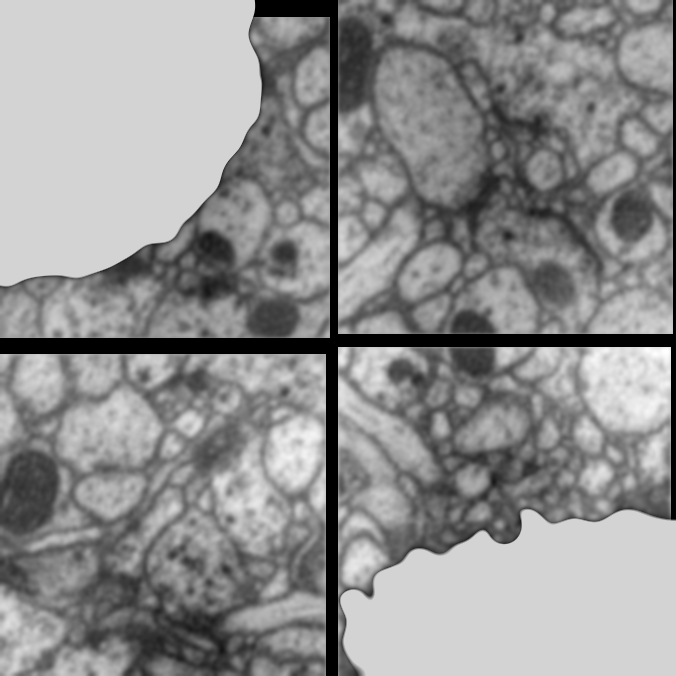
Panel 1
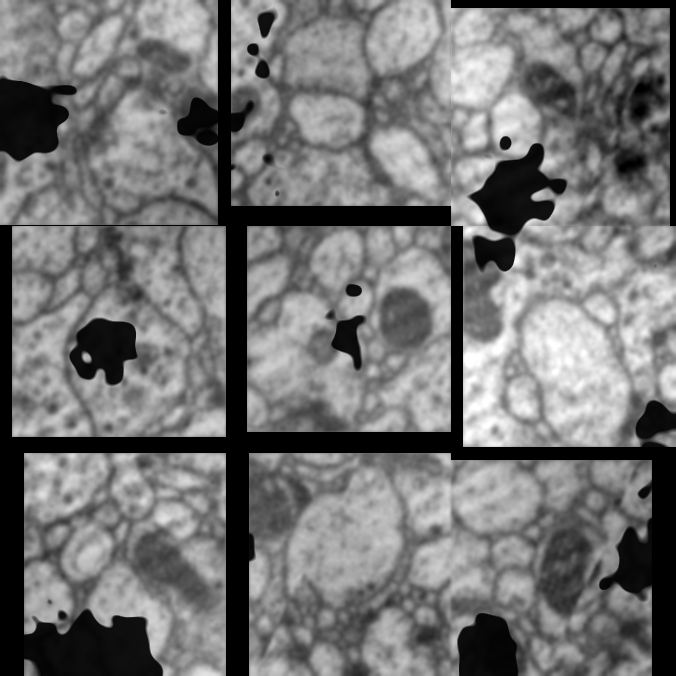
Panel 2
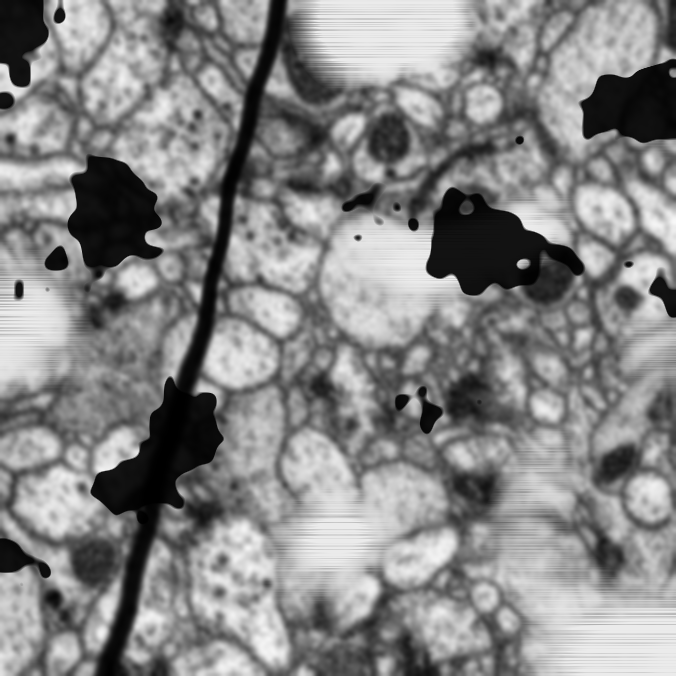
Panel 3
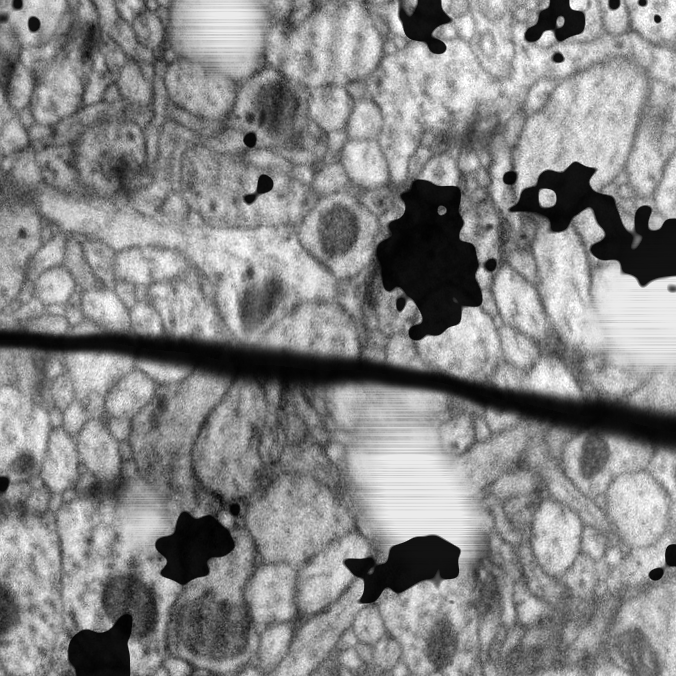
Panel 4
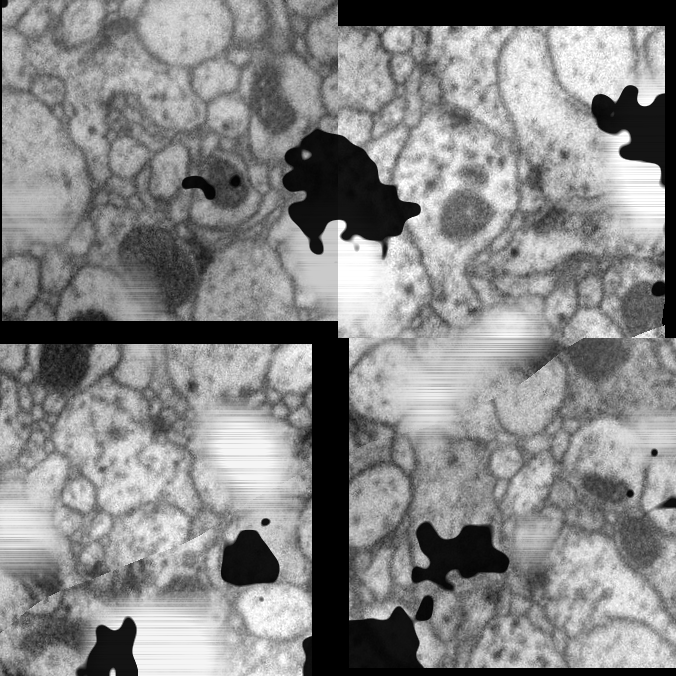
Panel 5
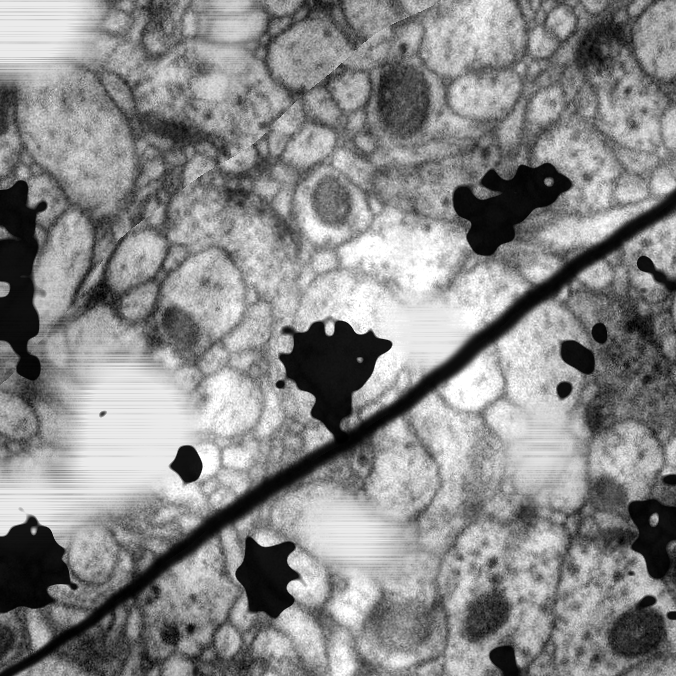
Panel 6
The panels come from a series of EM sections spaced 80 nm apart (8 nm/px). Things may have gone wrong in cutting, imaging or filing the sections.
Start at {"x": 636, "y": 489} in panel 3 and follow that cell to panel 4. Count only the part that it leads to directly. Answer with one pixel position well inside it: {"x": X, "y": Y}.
{"x": 553, "y": 533}

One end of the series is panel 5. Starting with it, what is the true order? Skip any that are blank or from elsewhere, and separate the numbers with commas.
5, 2, 3, 1, 6, 4

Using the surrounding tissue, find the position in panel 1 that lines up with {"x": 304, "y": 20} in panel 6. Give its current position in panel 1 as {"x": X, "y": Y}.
{"x": 660, "y": 19}

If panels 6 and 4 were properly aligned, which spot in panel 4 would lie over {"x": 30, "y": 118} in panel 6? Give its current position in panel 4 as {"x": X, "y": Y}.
{"x": 614, "y": 141}

